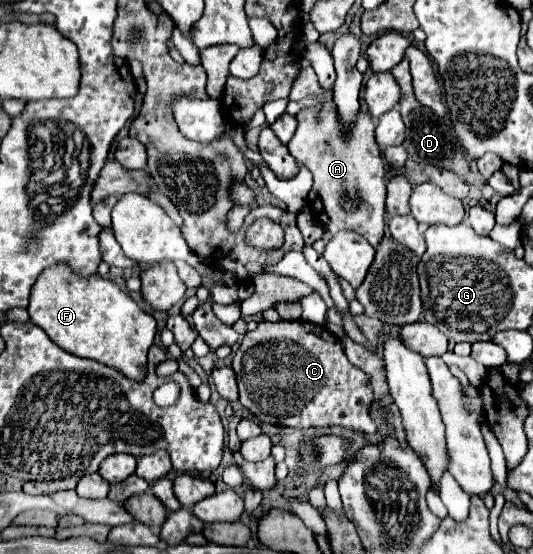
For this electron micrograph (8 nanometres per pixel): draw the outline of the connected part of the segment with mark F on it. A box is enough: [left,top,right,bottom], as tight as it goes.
[28,265,156,381]

